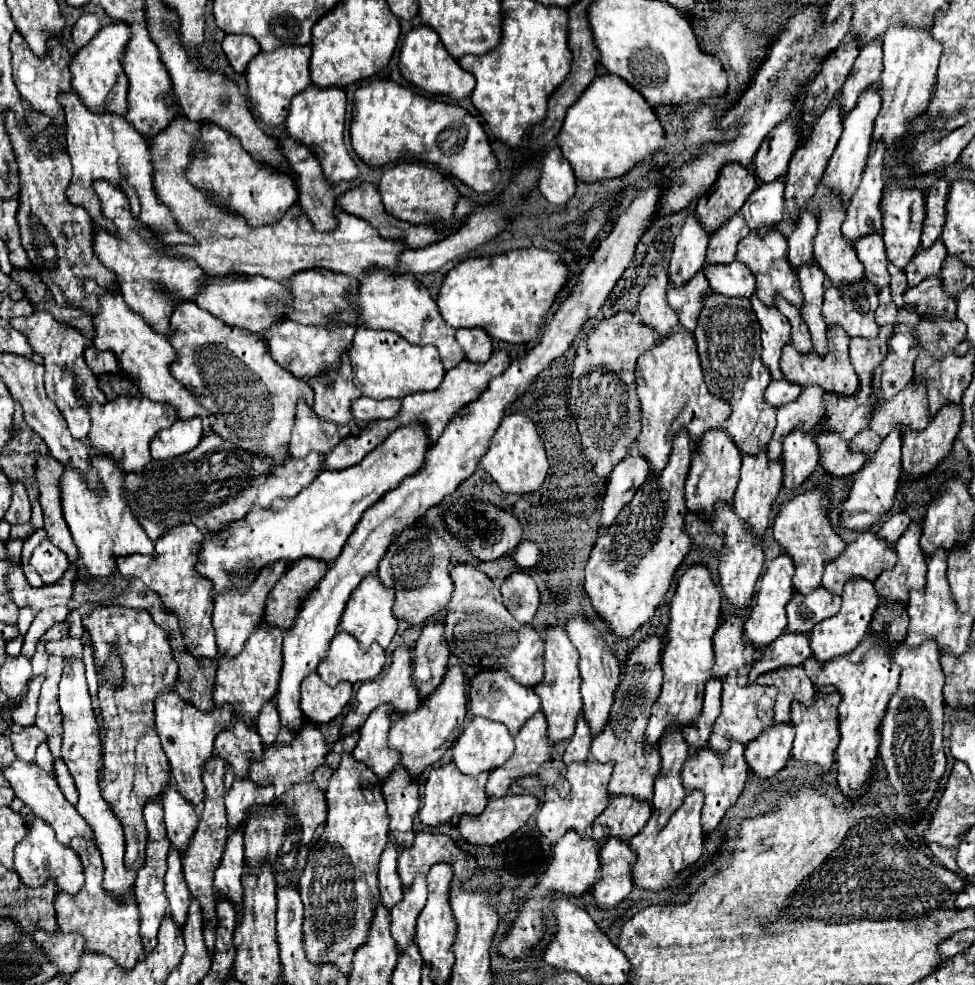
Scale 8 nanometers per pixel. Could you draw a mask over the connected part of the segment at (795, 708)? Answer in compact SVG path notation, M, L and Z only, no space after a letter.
M838 692L824 698L816 696L810 708L802 706L800 702L792 704L792 726L796 730L794 748L792 748L794 760L800 760L804 764L816 764L822 768L822 772L830 772L838 746L838 704L840 704Z

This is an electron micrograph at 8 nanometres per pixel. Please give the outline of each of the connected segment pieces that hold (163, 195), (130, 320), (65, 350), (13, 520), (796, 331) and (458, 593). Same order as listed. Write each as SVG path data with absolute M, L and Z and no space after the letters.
M178 114L170 126L150 142L156 196L172 210L178 226L192 234L198 242L196 246L166 246L170 256L194 258L206 274L260 274L272 280L288 280L292 274L312 268L326 268L350 276L360 276L364 270L376 266L396 272L398 256L406 246L402 242L380 238L376 228L344 210L336 212L336 230L318 232L314 230L312 222L308 222L304 210L300 210L298 204L294 204L278 222L256 228L248 226L246 220L230 208L212 202L212 194L194 188L186 178L186 166L198 146L200 128L200 122L192 122Z
M86 280L84 290L88 294L98 294L98 300L100 300L100 312L94 316L94 328L96 328L94 346L98 350L114 352L120 362L120 368L138 384L140 392L146 398L150 398L154 402L172 404L176 408L180 420L202 418L204 436L212 434L212 428L208 422L208 410L204 410L204 406L200 406L200 402L196 402L196 396L190 390L186 390L186 386L182 382L176 382L176 378L172 378L172 374L168 370L168 366L172 364L172 358L176 358L176 352L172 350L172 344L168 342L168 338L164 338L162 334L156 334L134 310L130 310L126 306L126 302L120 294L112 296L112 292L102 290L94 280Z
M34 312L30 318L12 318L10 324L20 334L24 334L28 338L28 344L32 346L32 350L44 358L46 394L58 406L62 416L66 418L72 436L76 440L84 440L90 430L90 418L88 418L86 406L92 400L98 400L100 404L106 402L106 396L100 392L94 372L86 366L84 356L82 356L84 350L92 344L92 340L82 336L76 328L56 322L52 318L52 314L48 314L48 312Z
M20 482L12 484L12 504L4 516L4 520L14 526L14 524L26 524L30 522L30 500L26 494L26 488Z
M776 298L776 308L788 318L790 326L792 326L792 344L796 346L796 350L800 350L800 354L808 354L812 350L812 340L808 334L808 328L798 312L798 308L794 308L790 302Z
M458 564L450 574L454 594L444 618L450 654L476 668L504 668L516 682L530 688L536 686L544 678L544 642L540 634L532 626L514 620L502 604L500 590L480 570L468 564Z

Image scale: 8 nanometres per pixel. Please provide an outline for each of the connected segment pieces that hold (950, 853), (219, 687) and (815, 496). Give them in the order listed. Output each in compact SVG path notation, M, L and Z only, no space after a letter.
M930 844L930 850L934 852L934 856L952 872L958 872L958 866L956 866L956 848L944 848L944 846L938 846L938 844Z
M258 626L252 636L248 638L242 654L236 658L228 658L224 654L218 656L218 676L214 688L214 702L216 706L230 704L246 726L254 726L256 718L266 702L270 702L278 692L278 680L282 670L282 630Z
M826 486L814 488L812 492L800 494L794 500L782 504L776 520L774 520L774 540L780 548L794 560L794 590L800 594L810 594L812 590L822 586L822 572L826 562L838 558L844 552L844 540L832 530L828 522L828 496L830 490Z

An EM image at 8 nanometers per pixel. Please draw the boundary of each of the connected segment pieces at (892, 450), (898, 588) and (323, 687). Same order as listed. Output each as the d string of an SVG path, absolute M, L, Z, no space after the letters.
M892 430L886 436L886 440L880 444L878 452L870 458L870 462L854 476L854 486L840 512L840 524L844 528L856 530L856 532L870 530L894 506L894 496L898 490L900 474L902 474L900 448L902 448L902 434L900 434L900 430Z
M912 522L910 528L900 538L900 542L896 542L894 550L896 550L898 562L896 562L894 570L882 572L876 578L874 588L876 588L882 604L900 602L902 606L906 606L910 590L924 588L926 558L918 544L920 534L922 534L922 526L918 522Z
M310 674L302 682L302 712L310 722L328 724L342 714L352 698L352 684L342 682L336 688L320 682L318 674Z

